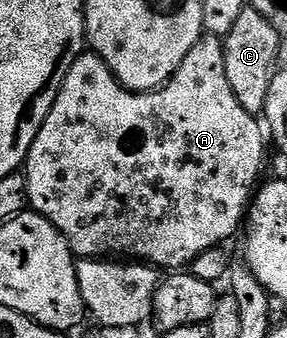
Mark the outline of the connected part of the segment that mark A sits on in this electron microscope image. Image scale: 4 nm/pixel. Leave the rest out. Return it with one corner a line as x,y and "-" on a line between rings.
204,37
200,39
197,45
193,45
193,49
189,49
189,57
185,57
185,61
177,69
177,73
173,73
173,77
162,87
158,87
155,91
130,91
128,87
122,87
119,79
111,72
109,65
105,65
105,61
99,55
94,53
84,53
77,57
77,61
73,61
73,69
69,69
69,73
65,77
65,81
61,85
61,89
57,93
57,101
53,101
53,109
49,109
49,117
45,117
45,125
37,133
37,137
33,141
31,151
27,154
25,164
25,178
27,181
27,202
30,210
36,211
38,215
44,215
48,221
55,226
71,246
71,253
76,257
85,259
97,259
100,257
130,257
135,261
146,261
148,264
154,265
156,268
175,267
171,269
183,269
186,265
194,264
197,257
201,257
201,253
206,251
214,251
224,246
226,239
231,239
235,234
240,234
241,228
244,226
245,220
249,215
249,208
253,202
253,196
257,190
257,184
260,182
259,174
263,171
263,135
265,139
265,131
261,126
260,120
254,115
250,115
245,109
241,109
241,105
237,101
237,97
233,97
233,88
229,86
229,77
225,77
225,53
223,52
223,39
219,37

